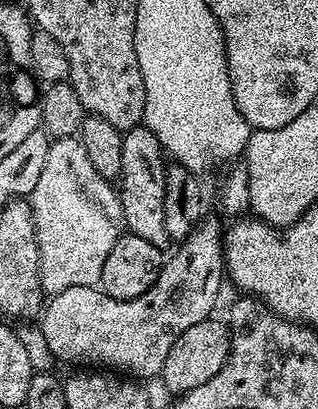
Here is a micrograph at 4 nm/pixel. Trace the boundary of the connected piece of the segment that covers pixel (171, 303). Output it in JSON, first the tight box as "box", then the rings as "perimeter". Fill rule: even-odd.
{"box":[41,218,225,382],"perimeter":[[[209,218],[200,220],[176,247],[179,249],[164,259],[157,282],[153,282],[153,286],[149,286],[145,294],[132,300],[118,300],[98,287],[85,286],[73,286],[73,290],[65,290],[50,297],[41,313],[41,327],[45,342],[49,342],[52,357],[56,361],[64,360],[67,364],[79,364],[75,366],[102,366],[139,382],[158,377],[165,366],[165,358],[169,358],[169,349],[173,347],[173,342],[177,342],[177,338],[181,338],[181,334],[185,334],[189,326],[197,326],[197,322],[208,319],[214,313],[211,311],[219,300],[219,291],[225,285],[224,235],[224,225],[221,226]]]}

